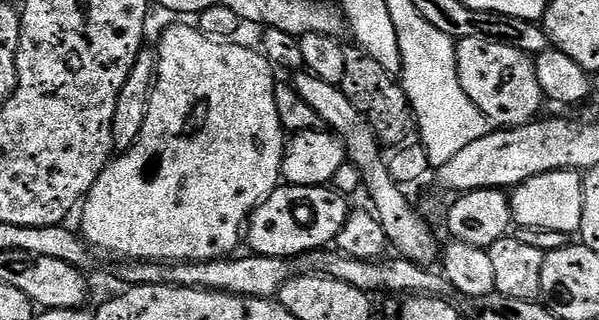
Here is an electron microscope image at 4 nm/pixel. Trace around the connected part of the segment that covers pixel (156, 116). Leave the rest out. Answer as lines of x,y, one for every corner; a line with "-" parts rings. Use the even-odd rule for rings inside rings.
195,24
192,25
172,25
164,34
160,37
160,45
158,44
158,60
156,62
156,76
154,78
154,84
152,86
152,95
148,98
148,114
146,115
146,123
142,123
142,131
138,135
138,139
129,149
123,150
119,154
117,159
109,160
108,164
104,166
104,170
100,172
100,177
94,183
94,187
89,191
87,197
82,202
82,210
84,214
80,217
80,225
78,224
79,232
82,234
85,241
89,245
95,247
97,250
105,249
108,253
117,253
120,259
127,259
129,261
216,261
220,257
232,257
239,245
242,245
242,234
245,232
248,224
248,219
251,217
252,212
255,211
258,205
261,205
263,201
276,190
277,185
281,184
282,174
280,168
284,162
284,147
286,144
286,134
284,128
280,125
278,119
278,103
274,103
274,91
278,84
278,78
275,77
274,66
263,52
259,48
253,47
253,49
247,49
244,45
232,45
231,40
217,39
215,37
208,37
205,33
201,33
199,28

